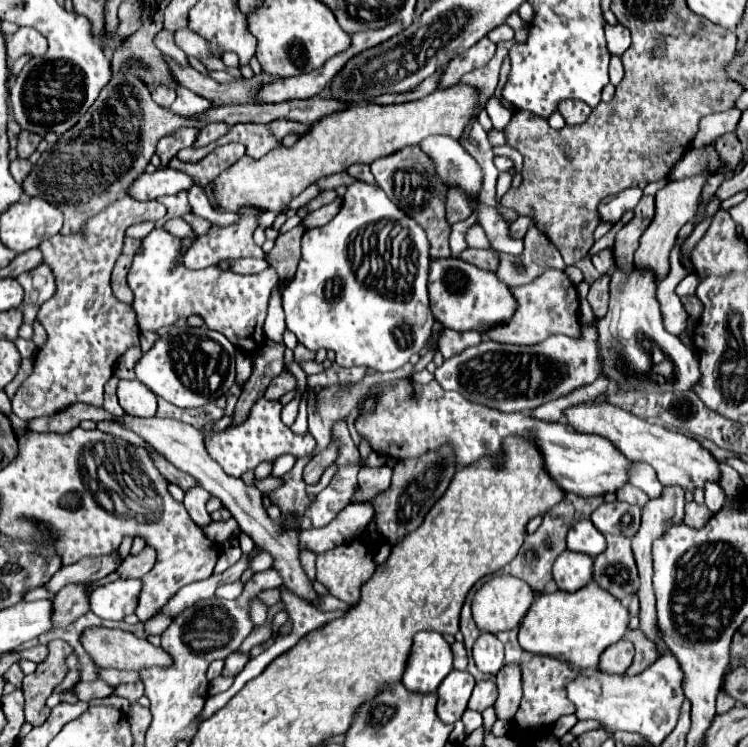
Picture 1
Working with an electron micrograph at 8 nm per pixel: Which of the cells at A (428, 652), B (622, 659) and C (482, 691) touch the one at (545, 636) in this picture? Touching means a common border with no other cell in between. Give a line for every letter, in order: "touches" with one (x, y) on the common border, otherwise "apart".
A: apart
B: touches (606, 648)
C: apart

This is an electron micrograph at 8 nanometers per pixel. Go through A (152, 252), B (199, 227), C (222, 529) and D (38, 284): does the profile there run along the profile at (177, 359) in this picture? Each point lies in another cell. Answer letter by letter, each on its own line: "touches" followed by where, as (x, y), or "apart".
A: touches (222, 334)
B: apart
C: apart
D: apart

